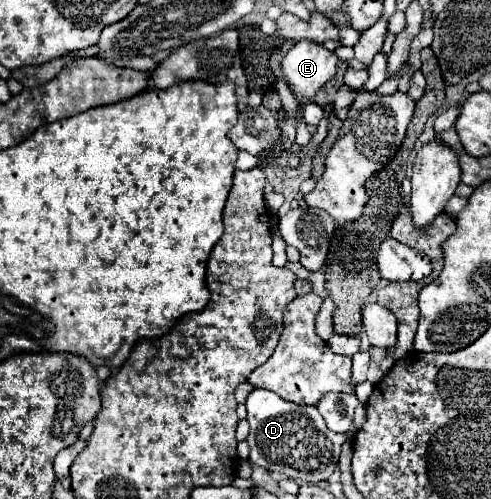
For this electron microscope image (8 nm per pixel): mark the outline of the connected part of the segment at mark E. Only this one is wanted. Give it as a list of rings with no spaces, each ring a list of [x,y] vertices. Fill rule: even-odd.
[[[307,39],[289,49],[281,65],[299,105],[303,105],[303,99],[311,99],[329,79],[335,77],[339,61],[341,59],[335,55],[335,51]]]

